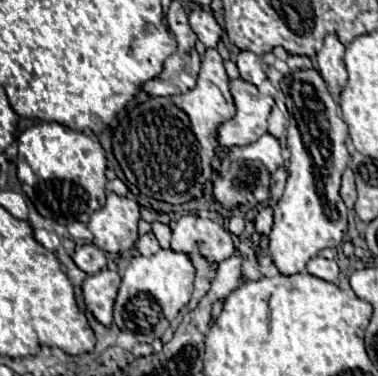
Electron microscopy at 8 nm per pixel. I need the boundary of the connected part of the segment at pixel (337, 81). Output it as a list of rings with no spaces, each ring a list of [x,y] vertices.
[[[334,33],[324,37],[324,47],[318,51],[318,71],[328,83],[332,95],[338,99],[342,85],[346,85],[346,65],[344,65],[344,45]]]

